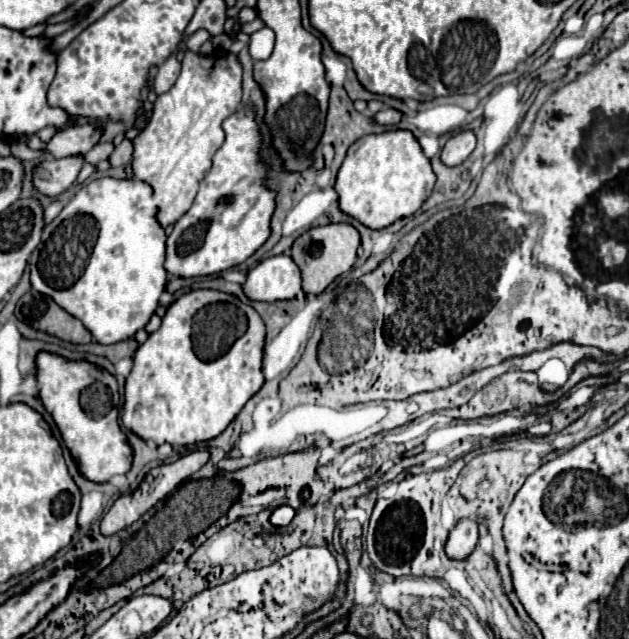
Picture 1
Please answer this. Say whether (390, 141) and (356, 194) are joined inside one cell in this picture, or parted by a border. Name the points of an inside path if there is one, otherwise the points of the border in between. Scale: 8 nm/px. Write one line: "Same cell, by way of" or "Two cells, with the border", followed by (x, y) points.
Same cell, by way of (379, 173)

